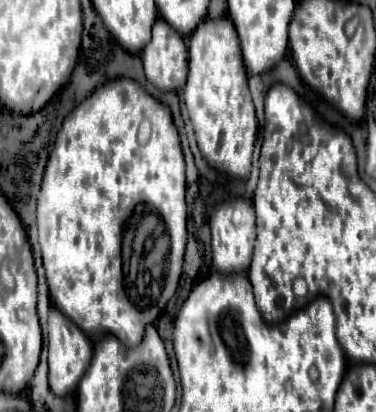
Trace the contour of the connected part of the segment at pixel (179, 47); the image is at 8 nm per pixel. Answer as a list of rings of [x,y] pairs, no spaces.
[[[162,18],[152,26],[152,40],[142,50],[142,62],[146,78],[158,90],[174,92],[186,84],[188,50],[184,38]]]

